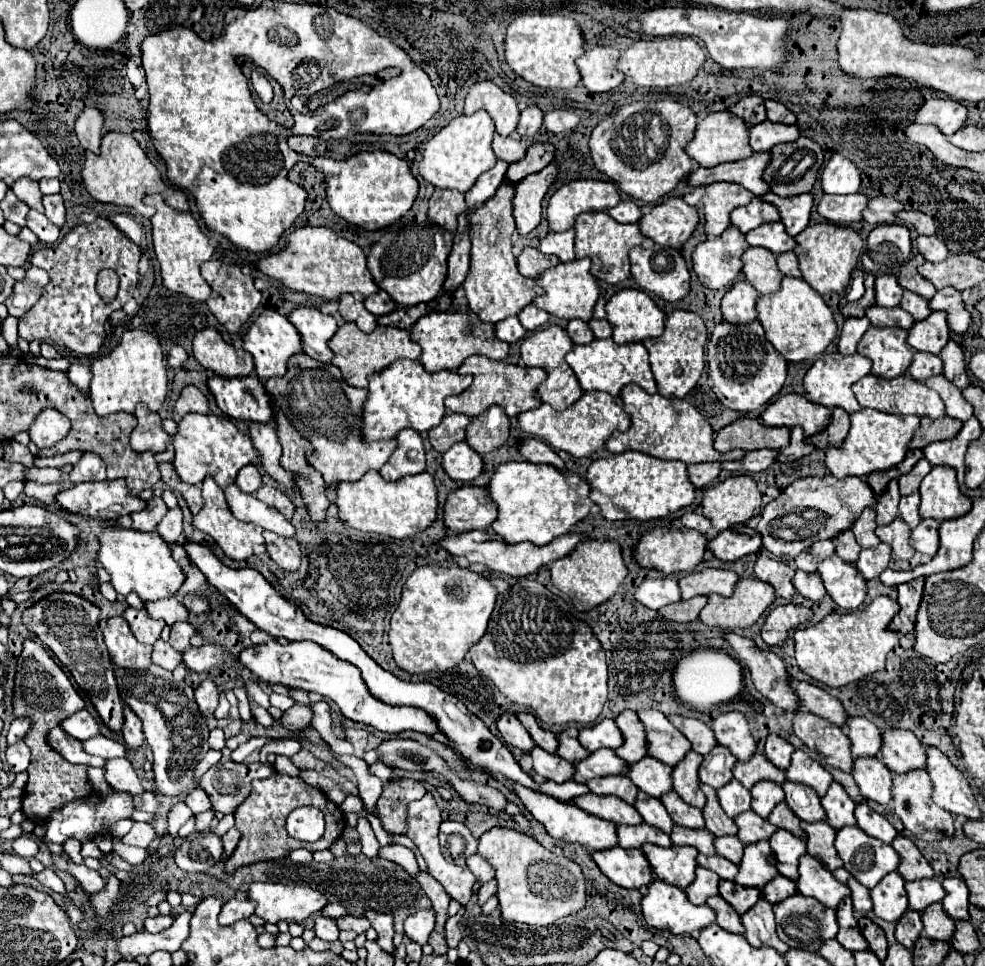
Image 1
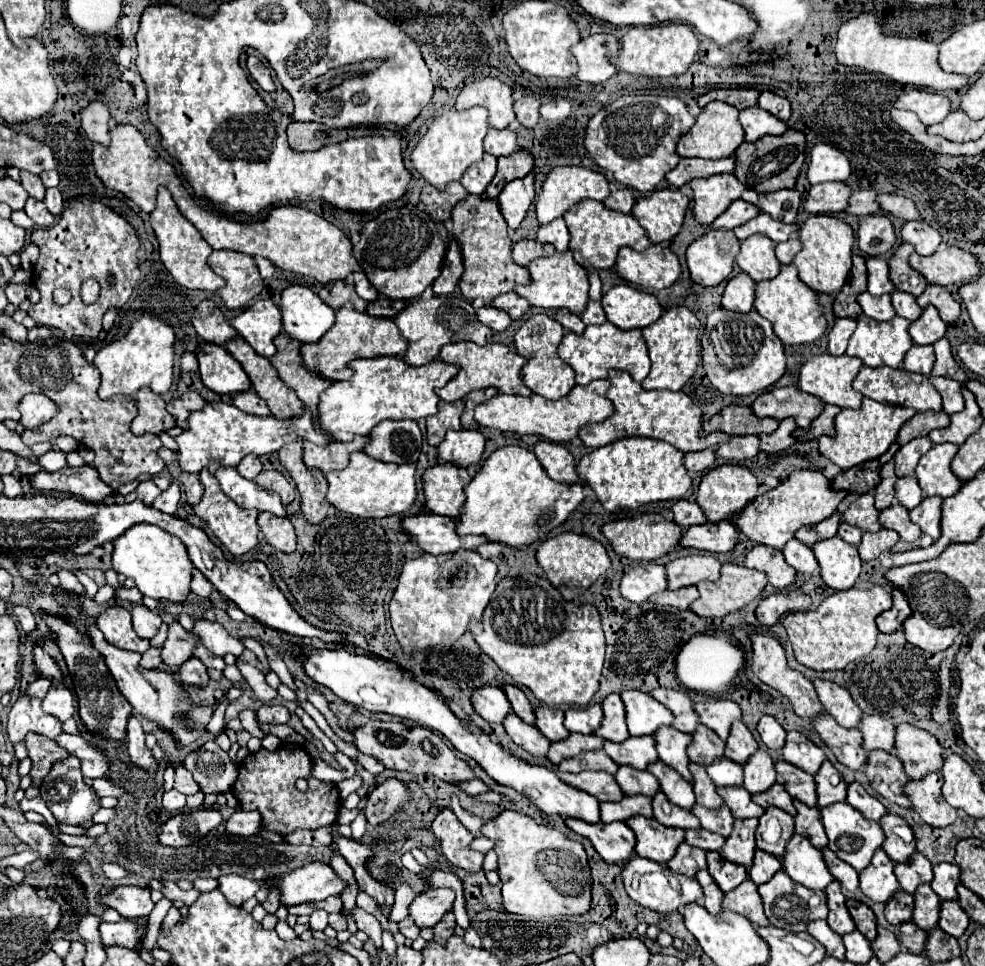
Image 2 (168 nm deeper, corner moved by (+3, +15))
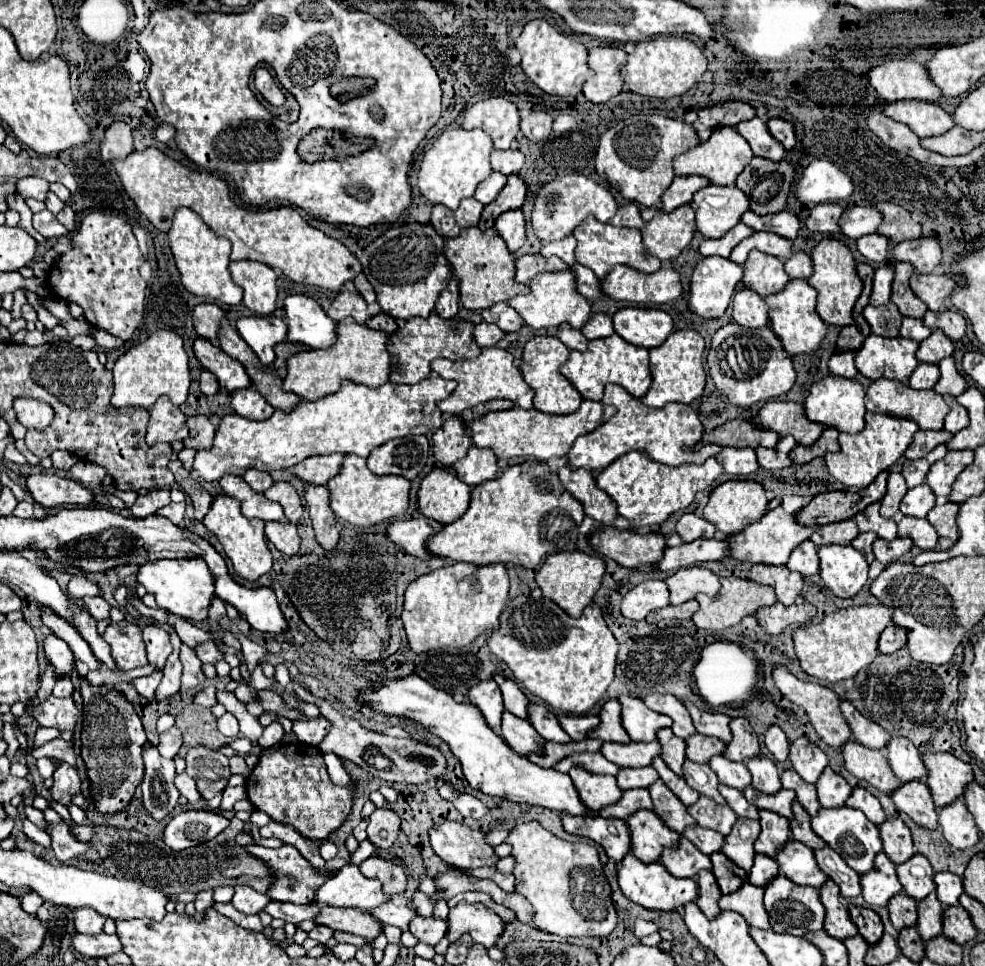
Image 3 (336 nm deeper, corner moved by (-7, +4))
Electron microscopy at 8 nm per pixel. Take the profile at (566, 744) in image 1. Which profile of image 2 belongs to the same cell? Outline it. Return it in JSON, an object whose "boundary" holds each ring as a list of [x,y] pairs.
{"boundary":[[[537,706],[535,708],[535,726],[551,742],[557,742],[557,740],[563,740],[569,736],[567,728],[563,726],[563,710],[559,710],[559,708]]]}

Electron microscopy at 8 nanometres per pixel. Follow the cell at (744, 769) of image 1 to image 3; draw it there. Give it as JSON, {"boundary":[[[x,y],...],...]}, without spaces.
{"boundary":[[[739,717],[739,719],[733,719],[729,727],[733,733],[733,741],[727,745],[725,757],[731,761],[743,761],[743,763],[757,757],[759,755],[759,739],[753,733],[749,721]]]}

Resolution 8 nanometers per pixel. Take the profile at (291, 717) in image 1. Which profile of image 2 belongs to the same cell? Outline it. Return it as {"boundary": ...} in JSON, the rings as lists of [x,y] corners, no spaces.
{"boundary":[[[261,706],[257,710],[257,720],[261,724],[287,724],[289,712],[285,706]]]}

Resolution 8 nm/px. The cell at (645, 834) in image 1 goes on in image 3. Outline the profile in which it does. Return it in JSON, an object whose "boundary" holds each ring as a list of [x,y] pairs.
{"boundary":[[[633,789],[633,791],[623,791],[623,797],[619,803],[603,807],[599,811],[601,817],[605,819],[627,819],[629,815],[633,815],[635,811],[641,809],[653,809],[651,797],[647,789]]]}

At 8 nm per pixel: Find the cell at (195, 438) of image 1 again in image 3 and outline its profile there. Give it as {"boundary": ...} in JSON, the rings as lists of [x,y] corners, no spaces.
{"boundary":[[[431,375],[425,381],[419,381],[417,385],[397,385],[397,383],[385,383],[381,387],[365,387],[361,383],[345,381],[341,383],[341,389],[333,395],[325,395],[317,401],[303,401],[297,405],[291,413],[275,411],[273,417],[265,421],[249,421],[239,415],[225,415],[217,427],[213,447],[209,451],[197,451],[193,469],[203,481],[219,481],[223,475],[243,475],[247,469],[259,469],[259,471],[277,471],[277,469],[291,469],[293,465],[301,463],[307,457],[313,455],[329,455],[329,453],[355,453],[361,457],[369,457],[371,449],[395,439],[395,437],[407,437],[407,435],[419,435],[435,431],[443,425],[443,413],[439,411],[437,403],[447,399],[451,391],[455,391],[457,383],[447,381],[439,375]]]}

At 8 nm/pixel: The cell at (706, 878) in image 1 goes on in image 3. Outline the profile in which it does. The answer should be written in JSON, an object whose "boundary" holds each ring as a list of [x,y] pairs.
{"boundary":[[[681,837],[681,843],[677,849],[667,849],[661,855],[661,863],[667,867],[667,871],[673,877],[691,877],[695,879],[699,871],[707,869],[711,871],[711,859],[703,855],[693,843],[689,843],[685,837]]]}

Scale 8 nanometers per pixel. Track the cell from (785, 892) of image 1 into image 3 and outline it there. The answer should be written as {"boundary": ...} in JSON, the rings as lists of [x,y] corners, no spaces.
{"boundary":[[[757,855],[751,871],[747,873],[747,877],[753,885],[765,887],[765,883],[769,883],[769,879],[775,879],[777,873],[779,873],[779,867],[777,867],[775,859],[771,859],[767,855]]]}

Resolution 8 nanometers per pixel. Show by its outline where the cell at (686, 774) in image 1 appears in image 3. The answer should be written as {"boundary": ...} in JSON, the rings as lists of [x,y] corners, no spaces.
{"boundary":[[[661,729],[661,731],[657,733],[657,739],[659,739],[659,743],[663,745],[663,747],[661,747],[661,759],[663,759],[679,777],[683,777],[683,769],[681,769],[681,767],[683,767],[683,761],[687,759],[687,755],[685,755],[685,741],[679,739],[679,737],[675,737],[671,729]]]}

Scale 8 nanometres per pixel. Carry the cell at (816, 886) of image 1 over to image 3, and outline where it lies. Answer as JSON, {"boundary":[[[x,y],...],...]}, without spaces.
{"boundary":[[[789,841],[777,853],[777,863],[779,871],[797,885],[813,885],[819,889],[827,881],[827,875],[819,869],[815,861],[813,849],[805,847],[803,843]]]}

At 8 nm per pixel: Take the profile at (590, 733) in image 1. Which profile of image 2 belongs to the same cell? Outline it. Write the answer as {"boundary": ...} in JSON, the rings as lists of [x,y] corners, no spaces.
{"boundary":[[[599,704],[587,708],[567,708],[565,710],[565,724],[569,732],[591,734],[603,720],[603,710]]]}

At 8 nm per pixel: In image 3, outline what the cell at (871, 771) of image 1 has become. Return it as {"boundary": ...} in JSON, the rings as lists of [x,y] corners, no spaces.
{"boundary":[[[923,781],[903,783],[891,791],[891,799],[899,811],[907,813],[917,825],[927,829],[937,829],[937,813],[931,799],[931,793]]]}

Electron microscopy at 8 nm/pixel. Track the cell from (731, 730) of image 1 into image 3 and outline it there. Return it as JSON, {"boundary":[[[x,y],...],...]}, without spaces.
{"boundary":[[[685,703],[689,709],[689,715],[693,719],[693,725],[697,729],[697,733],[701,735],[711,735],[721,739],[723,743],[729,743],[731,739],[731,731],[729,731],[729,723],[731,717],[725,713],[709,713],[709,711],[701,711],[697,709],[693,703]]]}

